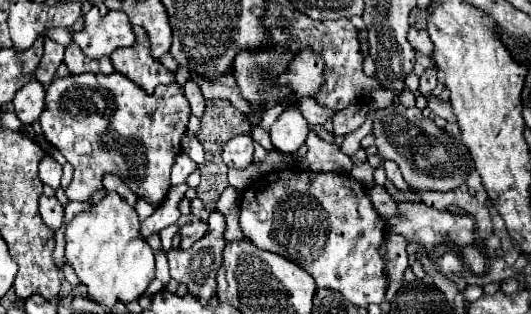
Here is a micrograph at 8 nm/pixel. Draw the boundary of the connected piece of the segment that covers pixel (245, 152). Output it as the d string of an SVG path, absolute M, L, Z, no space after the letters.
M250 135L232 137L222 151L224 163L232 169L246 169L252 163L252 155L254 155L254 141Z

